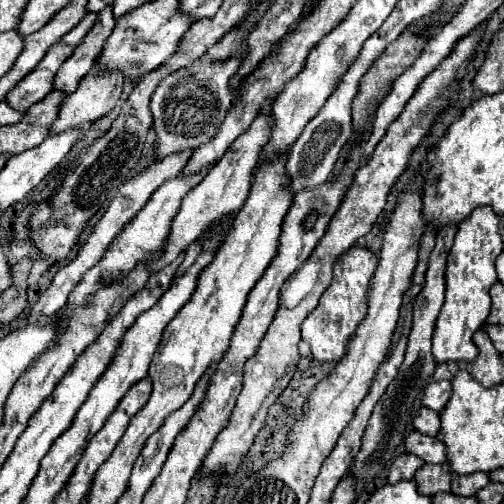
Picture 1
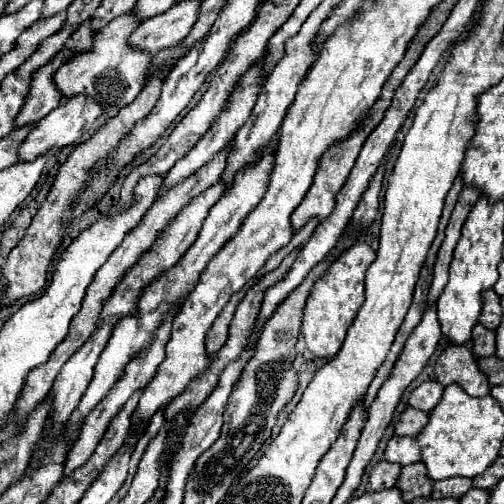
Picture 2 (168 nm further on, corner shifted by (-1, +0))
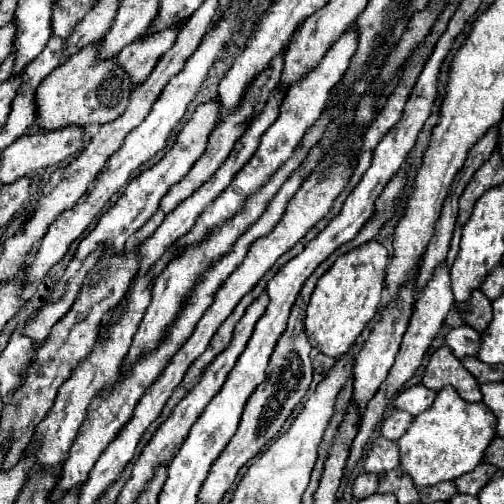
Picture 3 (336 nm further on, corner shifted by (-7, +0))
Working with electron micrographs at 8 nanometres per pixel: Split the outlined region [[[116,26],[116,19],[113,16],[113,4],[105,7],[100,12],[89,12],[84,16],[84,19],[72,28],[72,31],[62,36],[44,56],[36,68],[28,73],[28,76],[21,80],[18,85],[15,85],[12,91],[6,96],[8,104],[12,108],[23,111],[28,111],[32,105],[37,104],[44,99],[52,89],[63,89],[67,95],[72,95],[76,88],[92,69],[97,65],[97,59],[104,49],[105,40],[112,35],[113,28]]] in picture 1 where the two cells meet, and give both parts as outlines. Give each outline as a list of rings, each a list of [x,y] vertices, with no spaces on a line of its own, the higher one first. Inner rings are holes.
[[[113,4],[99,12],[97,24],[88,31],[88,34],[73,51],[72,56],[65,60],[55,78],[55,89],[63,89],[67,95],[72,95],[76,88],[92,69],[97,65],[97,59],[104,49],[105,40],[112,35],[116,26],[113,16]]]
[[[89,12],[84,19],[72,28],[72,31],[62,36],[44,56],[36,68],[28,73],[28,76],[15,85],[6,96],[8,104],[12,108],[28,111],[32,105],[44,99],[52,89],[55,89],[55,78],[65,60],[72,56],[73,51],[88,34],[88,31],[97,24],[99,12]]]

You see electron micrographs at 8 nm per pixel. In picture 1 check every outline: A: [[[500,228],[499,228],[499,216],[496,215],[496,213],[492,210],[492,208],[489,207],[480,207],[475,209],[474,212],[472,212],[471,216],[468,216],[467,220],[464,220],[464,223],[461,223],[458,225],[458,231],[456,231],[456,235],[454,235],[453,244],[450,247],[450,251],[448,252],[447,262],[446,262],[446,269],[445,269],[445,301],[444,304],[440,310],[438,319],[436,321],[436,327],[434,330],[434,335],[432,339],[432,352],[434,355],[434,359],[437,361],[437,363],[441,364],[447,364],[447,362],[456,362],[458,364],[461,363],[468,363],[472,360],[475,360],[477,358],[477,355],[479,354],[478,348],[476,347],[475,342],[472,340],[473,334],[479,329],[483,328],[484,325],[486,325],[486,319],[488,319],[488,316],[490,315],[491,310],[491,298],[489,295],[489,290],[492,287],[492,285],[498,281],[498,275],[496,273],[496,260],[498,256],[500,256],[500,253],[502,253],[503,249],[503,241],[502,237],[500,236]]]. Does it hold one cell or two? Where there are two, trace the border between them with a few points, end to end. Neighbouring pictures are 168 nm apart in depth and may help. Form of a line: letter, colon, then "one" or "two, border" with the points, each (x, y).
A: one

